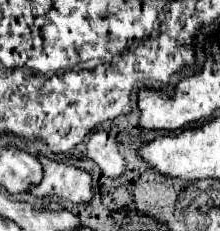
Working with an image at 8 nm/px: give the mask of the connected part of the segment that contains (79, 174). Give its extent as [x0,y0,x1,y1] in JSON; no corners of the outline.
[29,154,91,204]

